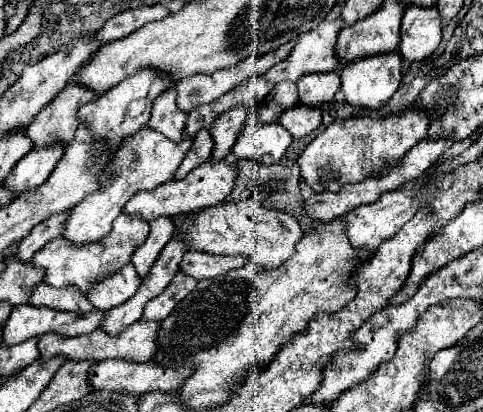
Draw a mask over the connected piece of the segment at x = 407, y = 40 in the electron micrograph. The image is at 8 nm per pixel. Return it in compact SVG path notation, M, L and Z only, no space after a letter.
M408 8L400 28L400 54L410 60L428 58L442 40L442 16L432 8Z

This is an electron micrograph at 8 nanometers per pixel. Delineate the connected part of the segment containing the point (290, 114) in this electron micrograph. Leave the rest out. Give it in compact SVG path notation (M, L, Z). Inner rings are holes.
M298 104L296 108L288 108L280 114L280 124L294 136L294 138L304 138L312 130L320 126L322 120L322 110L320 108L304 108Z

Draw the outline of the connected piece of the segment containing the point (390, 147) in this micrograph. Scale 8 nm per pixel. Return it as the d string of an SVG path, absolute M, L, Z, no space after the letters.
M416 106L384 118L352 116L346 120L334 120L302 150L298 158L302 180L314 192L338 192L344 184L360 182L368 176L376 176L386 166L398 164L404 154L426 136L428 116L424 116Z

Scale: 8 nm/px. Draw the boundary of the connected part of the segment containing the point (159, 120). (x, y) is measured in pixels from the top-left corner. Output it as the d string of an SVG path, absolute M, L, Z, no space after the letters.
M168 88L166 92L162 92L154 100L152 118L150 118L148 126L158 130L158 132L162 132L170 140L180 142L184 122L186 122L186 112L180 112L180 108L176 106L176 90Z

